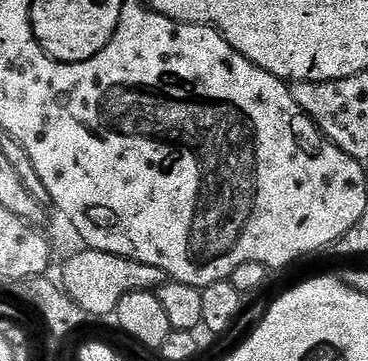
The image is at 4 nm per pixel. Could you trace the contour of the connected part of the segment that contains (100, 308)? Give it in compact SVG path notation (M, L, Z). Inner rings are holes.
M82 248L79 254L72 255L63 264L60 285L67 296L76 300L76 304L80 304L86 315L94 317L95 314L96 317L102 318L105 314L113 315L120 300L124 300L128 292L157 291L167 280L166 273L161 268L152 268L152 264L138 262L135 258Z

